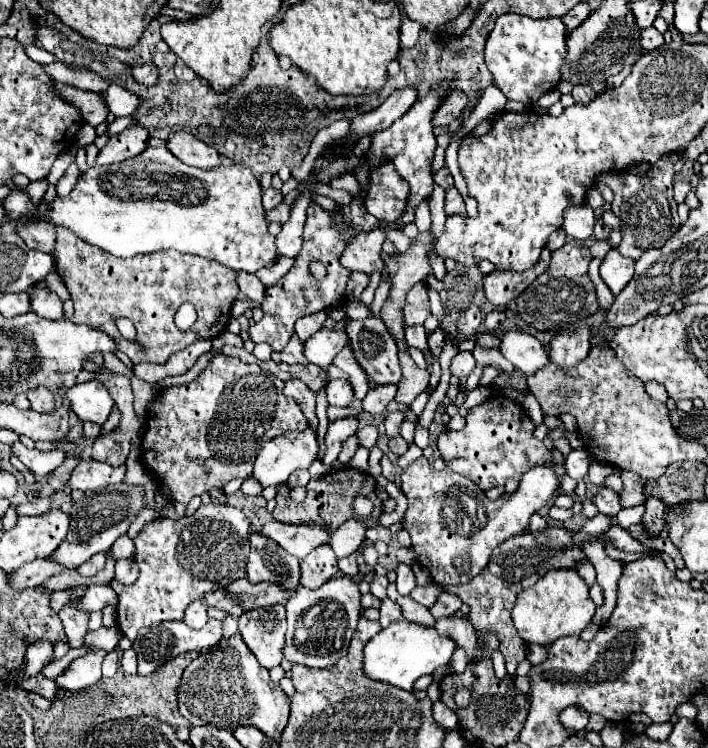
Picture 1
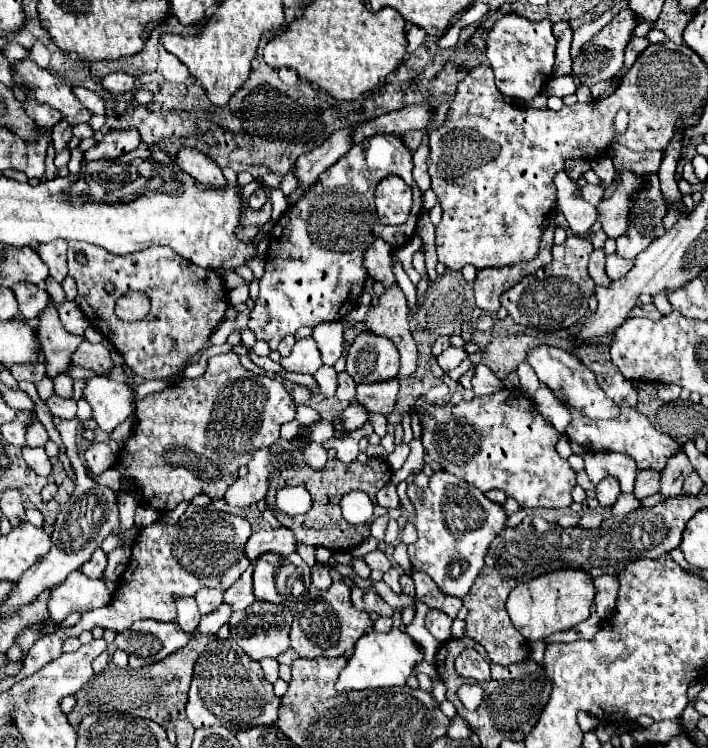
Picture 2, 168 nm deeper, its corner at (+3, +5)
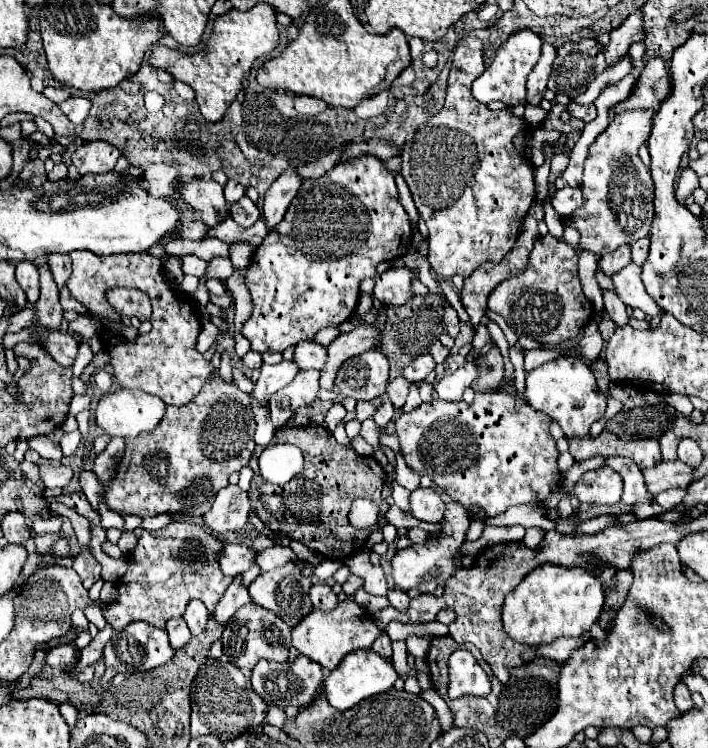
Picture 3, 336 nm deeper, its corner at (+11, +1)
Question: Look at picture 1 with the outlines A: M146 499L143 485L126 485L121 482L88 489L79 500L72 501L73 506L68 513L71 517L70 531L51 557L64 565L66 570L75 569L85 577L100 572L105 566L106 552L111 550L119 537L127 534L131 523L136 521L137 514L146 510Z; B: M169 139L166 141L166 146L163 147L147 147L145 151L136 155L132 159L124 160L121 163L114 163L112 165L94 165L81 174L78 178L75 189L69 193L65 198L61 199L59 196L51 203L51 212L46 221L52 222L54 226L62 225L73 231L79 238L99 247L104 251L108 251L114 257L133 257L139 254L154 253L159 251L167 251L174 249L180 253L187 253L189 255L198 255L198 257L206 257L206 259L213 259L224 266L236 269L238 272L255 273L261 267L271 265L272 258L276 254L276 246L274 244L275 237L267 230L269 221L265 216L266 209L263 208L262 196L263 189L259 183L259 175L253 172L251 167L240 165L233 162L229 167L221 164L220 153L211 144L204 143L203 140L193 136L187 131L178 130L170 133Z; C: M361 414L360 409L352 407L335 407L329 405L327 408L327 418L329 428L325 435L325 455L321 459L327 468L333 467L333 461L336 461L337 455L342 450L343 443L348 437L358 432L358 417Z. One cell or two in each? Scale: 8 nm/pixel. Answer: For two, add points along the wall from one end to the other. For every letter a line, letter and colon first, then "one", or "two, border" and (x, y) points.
A: two, border (105, 553), (101, 551), (93, 554), (76, 569)
B: two, border (165, 146), (182, 162), (192, 166), (208, 168), (220, 164)
C: two, border (357, 418), (353, 415), (348, 415), (342, 418), (335, 418), (329, 422)

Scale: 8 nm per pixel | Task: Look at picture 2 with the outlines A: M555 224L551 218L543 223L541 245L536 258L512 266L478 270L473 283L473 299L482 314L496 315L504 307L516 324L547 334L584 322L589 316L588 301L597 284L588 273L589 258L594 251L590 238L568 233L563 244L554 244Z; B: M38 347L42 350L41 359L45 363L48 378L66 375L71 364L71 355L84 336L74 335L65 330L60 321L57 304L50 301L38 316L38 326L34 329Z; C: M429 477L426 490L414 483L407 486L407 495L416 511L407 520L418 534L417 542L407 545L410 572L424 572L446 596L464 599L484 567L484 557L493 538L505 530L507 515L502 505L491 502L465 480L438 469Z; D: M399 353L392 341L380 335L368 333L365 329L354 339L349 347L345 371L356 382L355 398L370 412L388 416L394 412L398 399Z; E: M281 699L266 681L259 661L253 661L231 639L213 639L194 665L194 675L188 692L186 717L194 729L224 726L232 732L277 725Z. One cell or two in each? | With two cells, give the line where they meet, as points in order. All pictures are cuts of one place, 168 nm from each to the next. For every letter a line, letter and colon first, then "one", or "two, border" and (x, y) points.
A: two, border (555, 244), (550, 251), (551, 259), (509, 287), (499, 297), (501, 305)
B: one
C: one
D: two, border (396, 378), (392, 377), (389, 380), (357, 385)
E: one

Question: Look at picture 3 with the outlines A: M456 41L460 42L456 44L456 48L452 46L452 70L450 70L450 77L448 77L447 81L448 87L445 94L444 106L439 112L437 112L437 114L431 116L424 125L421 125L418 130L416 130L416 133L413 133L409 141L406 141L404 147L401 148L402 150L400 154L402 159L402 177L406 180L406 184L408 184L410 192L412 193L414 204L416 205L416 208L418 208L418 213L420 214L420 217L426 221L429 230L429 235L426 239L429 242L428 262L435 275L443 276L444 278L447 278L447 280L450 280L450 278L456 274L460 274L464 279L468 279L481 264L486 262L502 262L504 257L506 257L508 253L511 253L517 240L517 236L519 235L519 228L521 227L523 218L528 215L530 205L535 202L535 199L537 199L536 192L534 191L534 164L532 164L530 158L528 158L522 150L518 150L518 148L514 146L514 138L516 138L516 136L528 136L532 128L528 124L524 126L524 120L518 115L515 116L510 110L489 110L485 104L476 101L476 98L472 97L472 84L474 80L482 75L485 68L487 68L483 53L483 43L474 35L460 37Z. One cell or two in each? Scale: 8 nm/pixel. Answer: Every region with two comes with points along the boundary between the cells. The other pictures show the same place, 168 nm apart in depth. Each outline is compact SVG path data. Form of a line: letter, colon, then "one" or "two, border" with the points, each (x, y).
A: one

